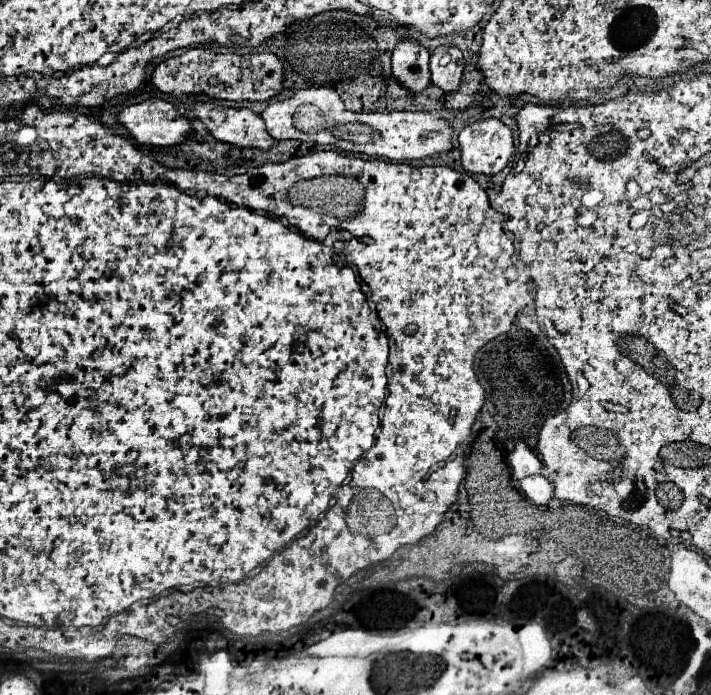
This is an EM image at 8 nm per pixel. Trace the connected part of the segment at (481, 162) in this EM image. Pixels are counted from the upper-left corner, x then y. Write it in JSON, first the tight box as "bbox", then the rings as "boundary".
{"bbox":[459,118,515,174],"boundary":[[[497,118],[479,120],[459,134],[461,164],[469,174],[501,172],[515,150],[511,130]]]}

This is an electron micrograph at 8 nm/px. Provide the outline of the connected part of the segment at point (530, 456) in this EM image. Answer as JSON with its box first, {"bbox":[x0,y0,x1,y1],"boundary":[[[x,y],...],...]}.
{"bbox":[507,442,543,480],"boundary":[[[519,442],[519,444],[515,446],[515,450],[509,454],[507,462],[509,462],[511,472],[513,472],[513,476],[515,476],[517,480],[527,478],[527,476],[533,476],[533,474],[539,474],[541,468],[543,468],[541,460],[539,460],[523,442]]]}

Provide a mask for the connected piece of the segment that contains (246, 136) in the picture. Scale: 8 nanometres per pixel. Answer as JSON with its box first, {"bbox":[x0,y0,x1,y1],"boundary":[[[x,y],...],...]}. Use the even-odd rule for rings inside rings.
{"bbox":[195,102,275,150],"boundary":[[[207,102],[195,104],[195,116],[217,140],[237,148],[269,150],[275,142],[271,134],[265,132],[263,118],[249,108],[213,108]]]}

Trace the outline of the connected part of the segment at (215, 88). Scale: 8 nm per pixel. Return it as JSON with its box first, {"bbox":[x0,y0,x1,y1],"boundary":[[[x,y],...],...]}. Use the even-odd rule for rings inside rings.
{"bbox":[153,48,283,102],"boundary":[[[189,48],[181,56],[163,60],[153,70],[153,84],[159,92],[171,94],[175,98],[189,94],[207,94],[217,100],[231,102],[265,102],[283,90],[283,62],[271,54],[261,52],[255,56],[237,54],[215,54],[209,48]]]}

